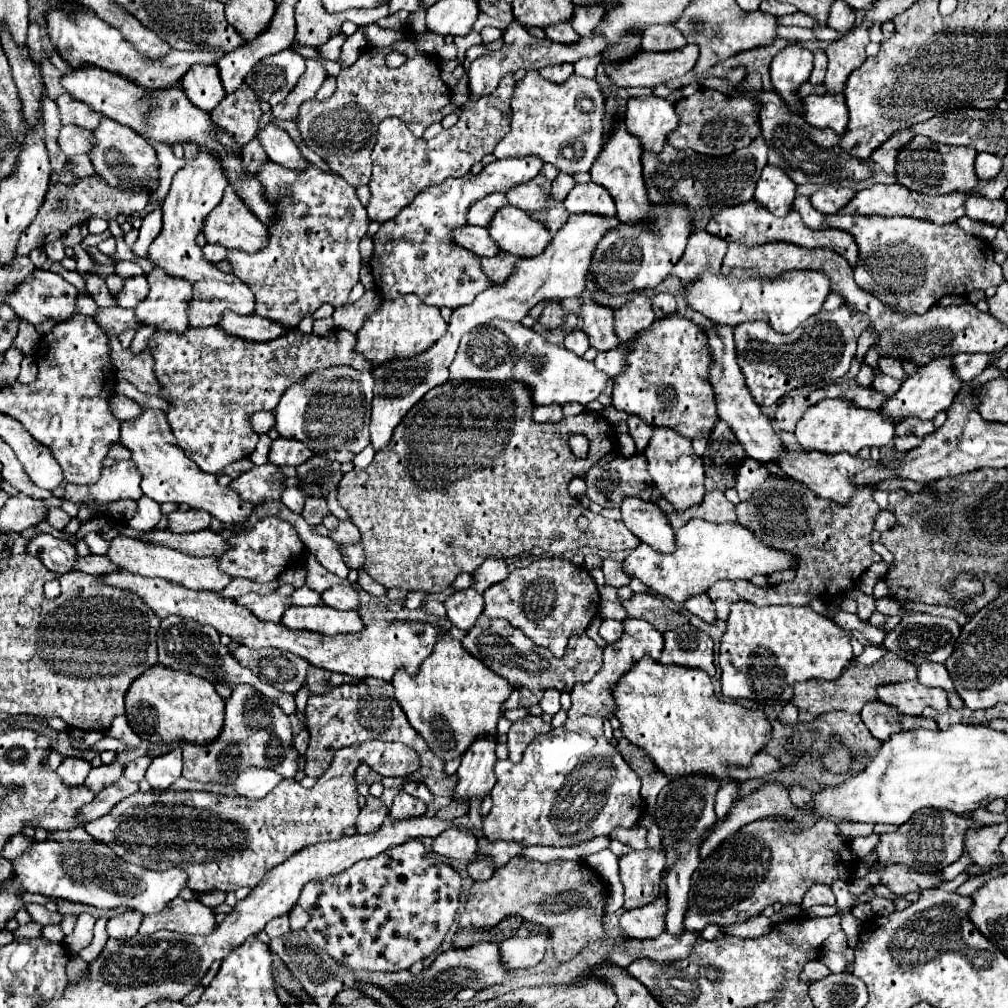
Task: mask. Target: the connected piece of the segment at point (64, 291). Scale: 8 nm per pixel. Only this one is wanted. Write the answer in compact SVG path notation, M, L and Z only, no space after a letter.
M35 269L27 281L19 283L13 291L5 293L5 303L25 321L29 321L31 325L37 325L41 321L45 321L47 317L53 317L55 321L65 321L75 313L75 295L77 289L73 285L69 285L61 275L51 273L51 271L41 271Z

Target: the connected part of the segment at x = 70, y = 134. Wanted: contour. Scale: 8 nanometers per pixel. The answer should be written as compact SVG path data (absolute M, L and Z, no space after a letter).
M63 125L59 129L57 143L59 143L61 151L65 153L65 157L87 153L87 149L91 149L91 133L87 129L75 127L75 125Z

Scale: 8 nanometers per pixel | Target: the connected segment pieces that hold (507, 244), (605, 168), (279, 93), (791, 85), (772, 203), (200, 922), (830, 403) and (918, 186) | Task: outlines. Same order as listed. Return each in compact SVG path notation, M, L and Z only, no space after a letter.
M505 205L493 215L487 231L503 251L521 257L539 255L551 241L547 229L539 225L539 221L513 205Z
M615 117L613 121L613 129L601 149L601 153L597 155L593 167L591 167L591 181L603 185L615 205L617 205L617 217L619 221L639 221L639 217L647 217L647 213L651 213L651 209L647 209L649 199L647 199L647 191L643 185L643 175L641 175L641 163L639 163L639 153L641 153L641 141L639 137L631 135L625 129L625 119L623 117Z
M287 47L275 55L263 57L263 61L259 61L255 69L247 73L245 83L255 91L259 99L273 107L293 91L303 71L305 57L299 55L293 47Z
M787 45L771 61L771 85L775 87L779 99L795 115L803 113L803 99L799 99L797 89L809 79L811 69L813 53L799 45Z
M765 165L757 181L755 199L775 215L785 215L793 207L797 185L775 165Z
M177 897L175 901L171 901L171 905L167 905L167 909L163 909L163 913L143 917L139 935L151 935L161 929L189 933L189 935L203 935L203 933L211 933L215 925L217 921L213 911L205 907L201 901L197 899L183 901Z
M825 399L825 401L821 401L821 403L807 409L807 413L797 423L795 437L797 437L797 441L803 449L817 449L817 451L823 451L823 453L847 451L849 455L857 455L859 449L863 449L863 447L885 447L895 437L895 425L891 421L883 419L881 411L861 409L855 403L845 401L845 399Z
M905 145L897 153L897 175L895 175L897 183L911 191L927 193L927 195L951 193L951 191L965 193L979 183L979 179L975 177L975 171L973 171L975 153L977 151L971 147L939 145L939 149L909 149Z

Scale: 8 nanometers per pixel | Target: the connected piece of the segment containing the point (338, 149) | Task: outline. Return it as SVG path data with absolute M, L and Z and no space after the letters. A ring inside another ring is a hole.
M405 31L405 37L395 41L391 47L363 49L351 67L341 69L337 75L337 89L329 99L311 99L299 109L297 127L307 147L313 149L333 173L339 173L353 187L369 183L371 151L379 123L385 117L399 117L415 137L421 137L431 123L441 121L437 111L451 103L451 89L441 81L439 59L417 51L415 43L415 33ZM391 51L403 53L407 57L405 65L389 69L385 65L385 55Z

